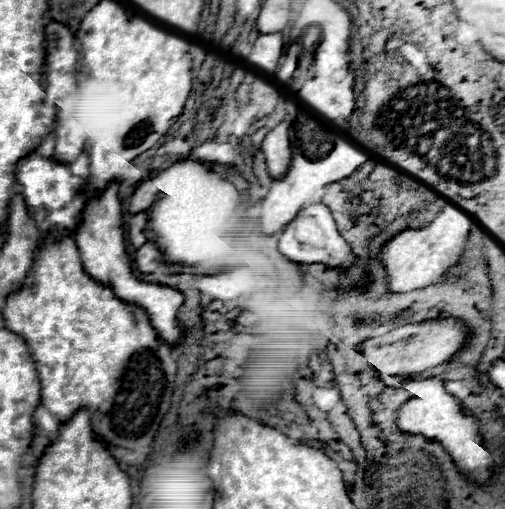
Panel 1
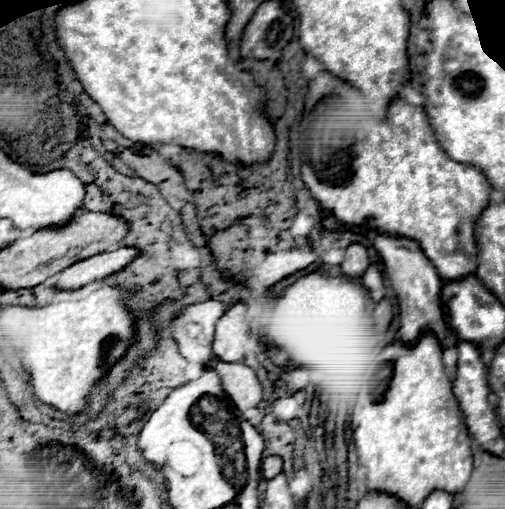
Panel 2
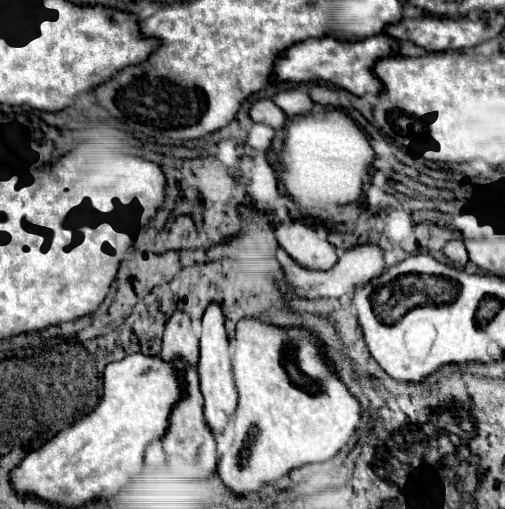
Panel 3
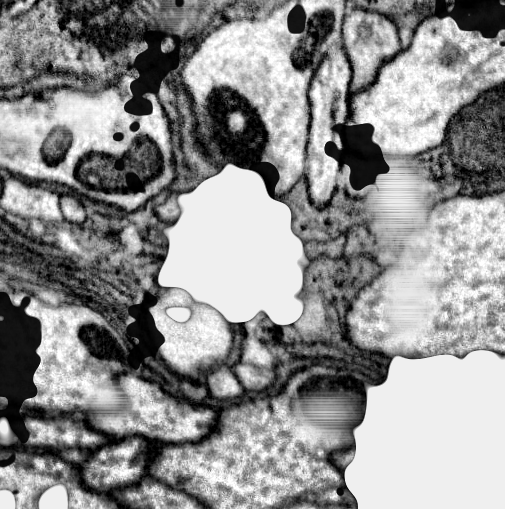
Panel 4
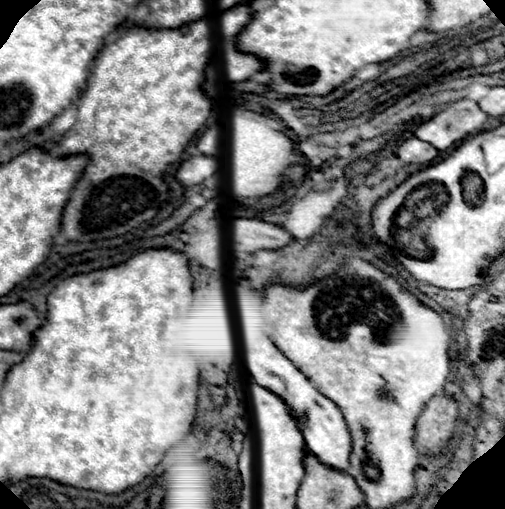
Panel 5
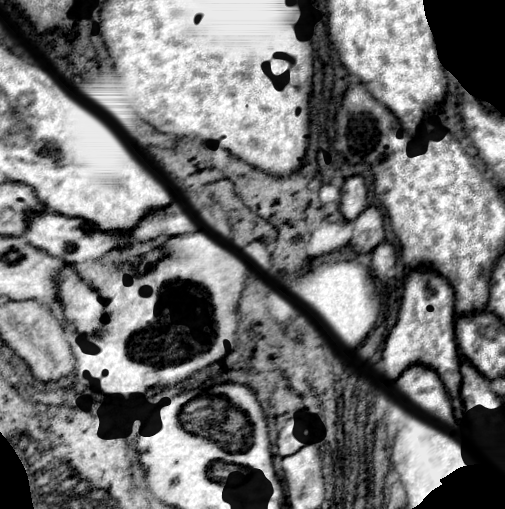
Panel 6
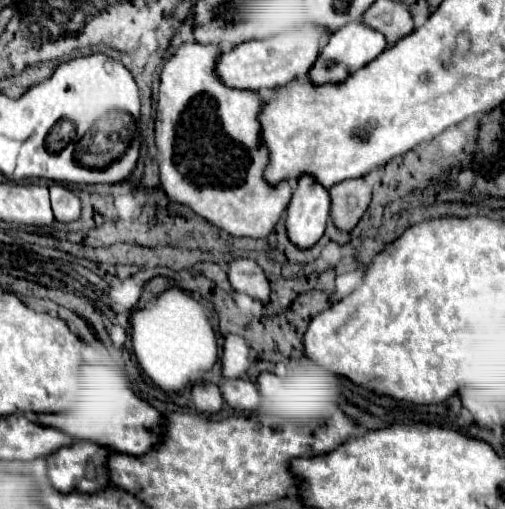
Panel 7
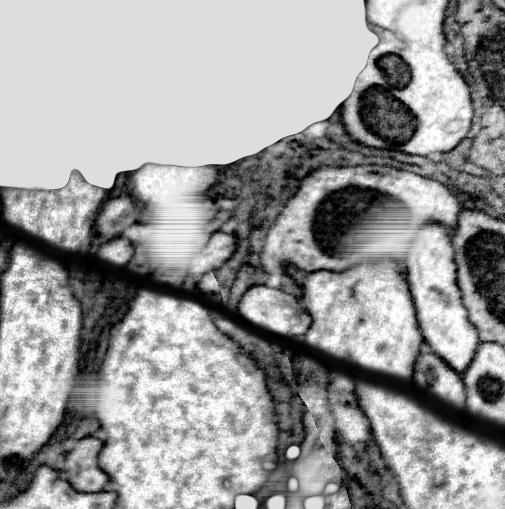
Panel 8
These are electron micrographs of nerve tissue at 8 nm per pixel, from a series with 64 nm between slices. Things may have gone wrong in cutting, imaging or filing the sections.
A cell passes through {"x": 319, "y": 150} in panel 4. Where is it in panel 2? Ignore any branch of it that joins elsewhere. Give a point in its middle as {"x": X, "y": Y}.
{"x": 74, "y": 276}

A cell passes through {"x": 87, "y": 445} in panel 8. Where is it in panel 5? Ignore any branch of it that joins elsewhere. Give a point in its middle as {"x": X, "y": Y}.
{"x": 10, "y": 327}

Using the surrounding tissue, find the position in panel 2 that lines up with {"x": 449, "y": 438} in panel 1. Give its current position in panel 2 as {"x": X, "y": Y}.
{"x": 13, "y": 183}

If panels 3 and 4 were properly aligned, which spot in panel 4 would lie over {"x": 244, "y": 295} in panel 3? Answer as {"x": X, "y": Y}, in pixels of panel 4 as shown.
{"x": 292, "y": 195}

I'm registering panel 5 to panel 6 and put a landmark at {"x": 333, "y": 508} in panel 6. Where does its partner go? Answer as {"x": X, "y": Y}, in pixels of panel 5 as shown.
{"x": 468, "y": 82}

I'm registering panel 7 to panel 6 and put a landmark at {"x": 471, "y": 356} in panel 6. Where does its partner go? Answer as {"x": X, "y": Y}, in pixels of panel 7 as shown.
{"x": 83, "y": 449}

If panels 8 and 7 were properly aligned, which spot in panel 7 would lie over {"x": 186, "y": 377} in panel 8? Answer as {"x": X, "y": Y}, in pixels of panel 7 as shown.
{"x": 395, "y": 321}

